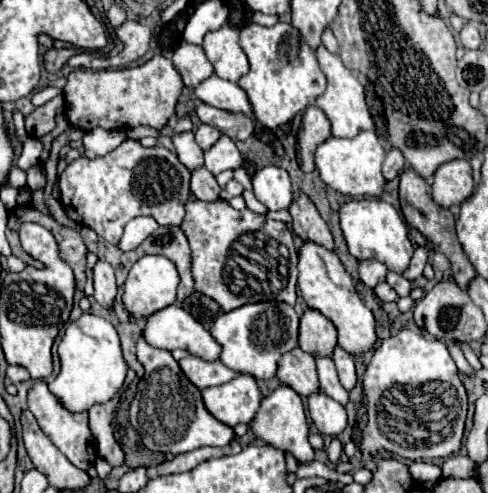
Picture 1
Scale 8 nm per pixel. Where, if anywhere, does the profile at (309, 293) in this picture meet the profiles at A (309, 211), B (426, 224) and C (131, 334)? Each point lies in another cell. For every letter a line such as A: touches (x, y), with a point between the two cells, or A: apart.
A: touches (319, 244)
B: apart
C: apart

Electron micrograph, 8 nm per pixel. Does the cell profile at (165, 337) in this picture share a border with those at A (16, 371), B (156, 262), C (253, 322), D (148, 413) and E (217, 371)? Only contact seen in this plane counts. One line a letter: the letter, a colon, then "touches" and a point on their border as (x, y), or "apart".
A: apart
B: touches (159, 309)
C: touches (217, 342)
D: touches (155, 346)
E: touches (202, 358)

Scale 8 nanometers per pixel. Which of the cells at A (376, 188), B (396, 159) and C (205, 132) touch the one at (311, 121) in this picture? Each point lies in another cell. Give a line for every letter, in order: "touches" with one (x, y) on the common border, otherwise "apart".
A: touches (315, 151)
B: apart
C: apart

